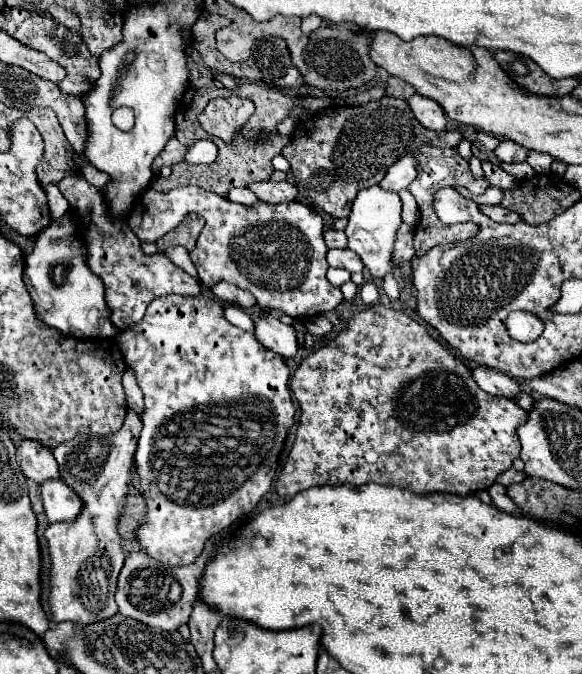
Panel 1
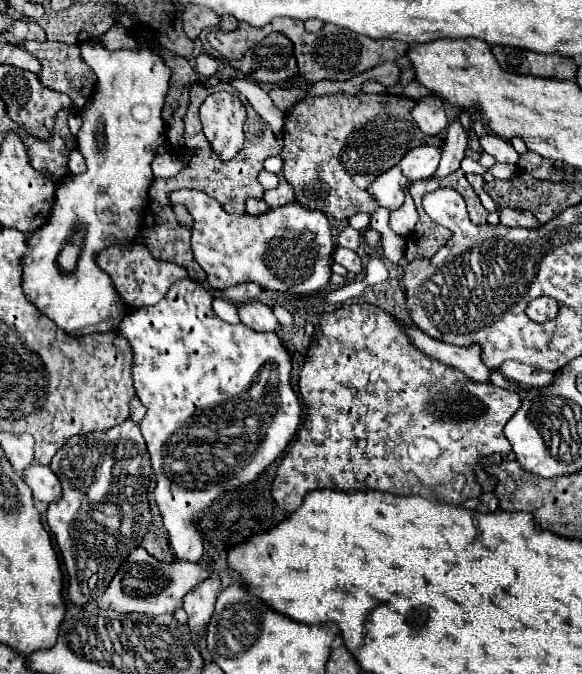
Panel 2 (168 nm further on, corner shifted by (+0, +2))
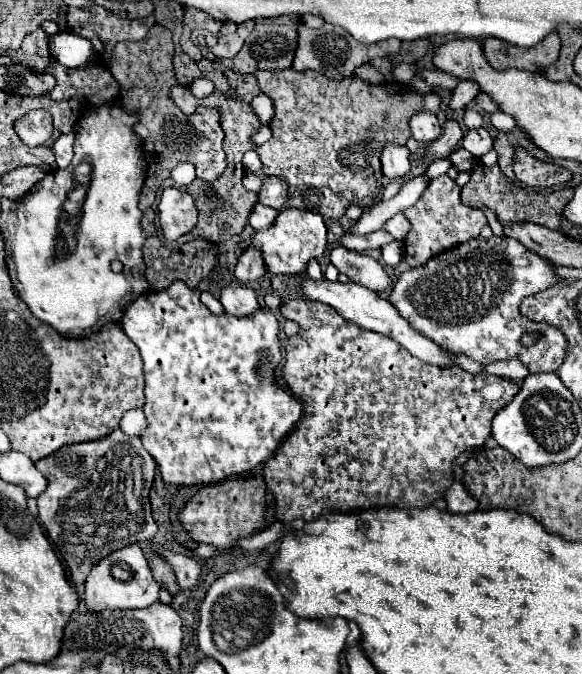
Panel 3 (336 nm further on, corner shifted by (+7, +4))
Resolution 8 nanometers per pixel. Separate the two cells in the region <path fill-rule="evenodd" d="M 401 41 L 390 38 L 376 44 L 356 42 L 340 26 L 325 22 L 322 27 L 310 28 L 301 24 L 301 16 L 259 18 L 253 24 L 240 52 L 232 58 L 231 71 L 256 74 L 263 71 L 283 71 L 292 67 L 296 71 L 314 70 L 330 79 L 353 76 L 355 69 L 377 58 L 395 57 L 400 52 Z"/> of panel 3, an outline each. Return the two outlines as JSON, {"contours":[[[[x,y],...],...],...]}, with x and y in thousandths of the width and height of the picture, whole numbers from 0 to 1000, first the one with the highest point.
{"contours":[[[[517,24],[445,27],[435,36],[412,77],[399,86],[397,105],[418,110],[440,110],[452,105],[486,105],[502,99],[510,68],[510,43]]],[[[558,33],[553,40],[533,42],[515,36],[510,43],[510,68],[502,92],[502,101],[509,105],[540,104],[567,117],[591,117],[607,113],[610,102],[648,86],[679,85],[687,77],[689,61],[670,56],[646,65],[625,67],[612,62],[601,50],[596,50],[584,39]]]]}

